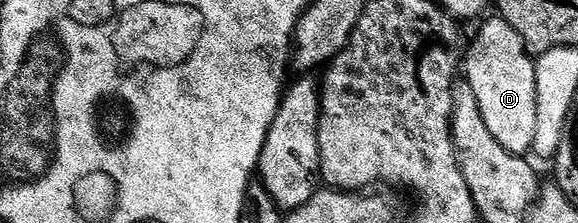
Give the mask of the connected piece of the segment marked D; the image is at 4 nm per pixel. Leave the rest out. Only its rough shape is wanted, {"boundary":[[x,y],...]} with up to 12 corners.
{"boundary":[[487,18],[464,51],[484,125],[513,155],[536,137],[535,60]]}

